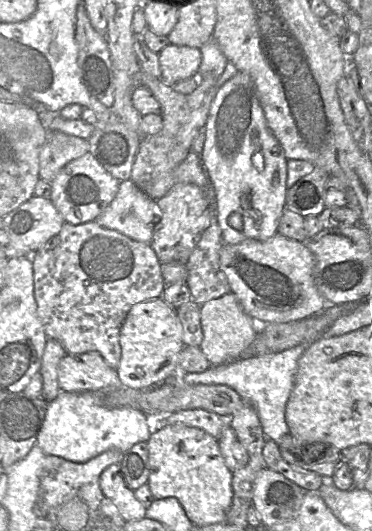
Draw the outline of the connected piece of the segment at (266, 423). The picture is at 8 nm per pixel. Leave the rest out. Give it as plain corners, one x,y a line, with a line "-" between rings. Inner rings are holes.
303,343
277,353
238,358
220,366
212,366
203,373
182,374
180,382
187,385
225,385
234,389
243,402
256,411
266,438
278,445
280,439
289,433
285,408
294,386
298,360
310,344

